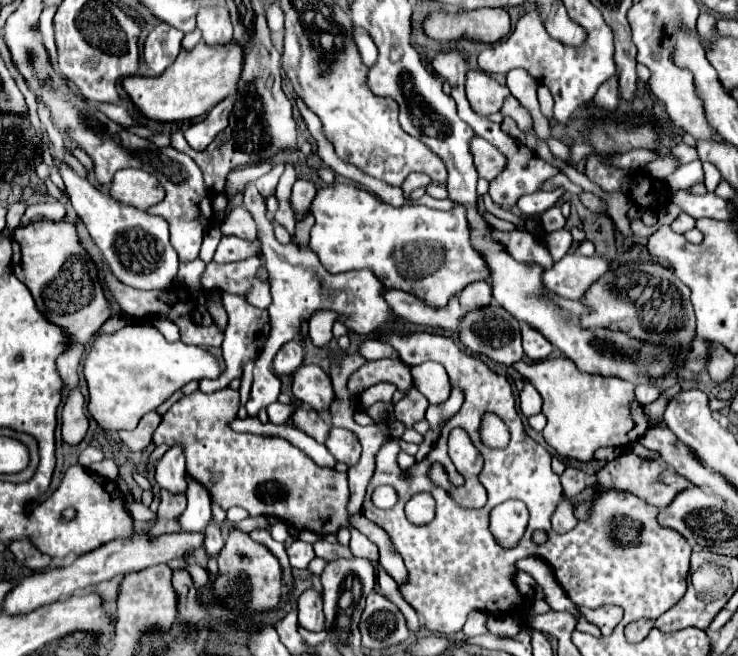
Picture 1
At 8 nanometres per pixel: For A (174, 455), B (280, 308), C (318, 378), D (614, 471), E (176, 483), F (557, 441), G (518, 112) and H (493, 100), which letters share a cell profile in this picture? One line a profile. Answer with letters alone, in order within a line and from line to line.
A E
B
C
D
F
G
H

